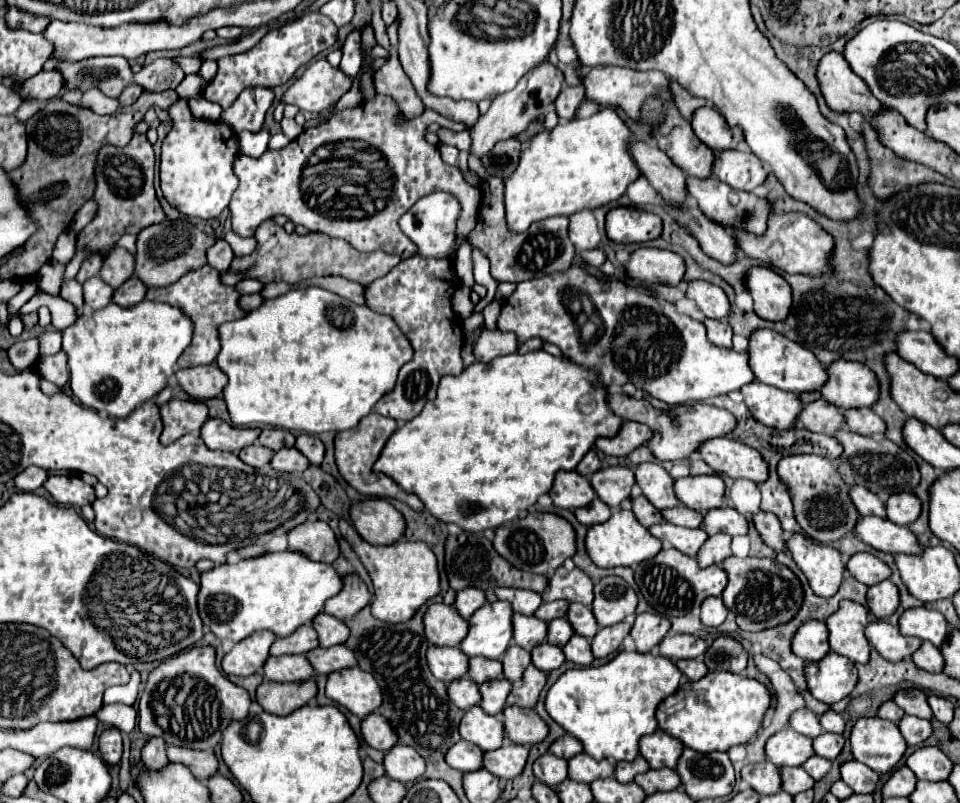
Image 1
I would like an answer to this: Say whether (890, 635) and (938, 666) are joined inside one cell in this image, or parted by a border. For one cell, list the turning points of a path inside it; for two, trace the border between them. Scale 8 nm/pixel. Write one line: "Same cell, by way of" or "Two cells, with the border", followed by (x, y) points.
Two cells, with the border (912, 658), (912, 655), (914, 655), (914, 653), (921, 647), (921, 644), (923, 642)

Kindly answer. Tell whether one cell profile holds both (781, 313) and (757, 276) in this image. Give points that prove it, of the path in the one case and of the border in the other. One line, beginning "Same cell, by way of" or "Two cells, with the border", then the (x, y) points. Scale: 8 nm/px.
Same cell, by way of (772, 290)

